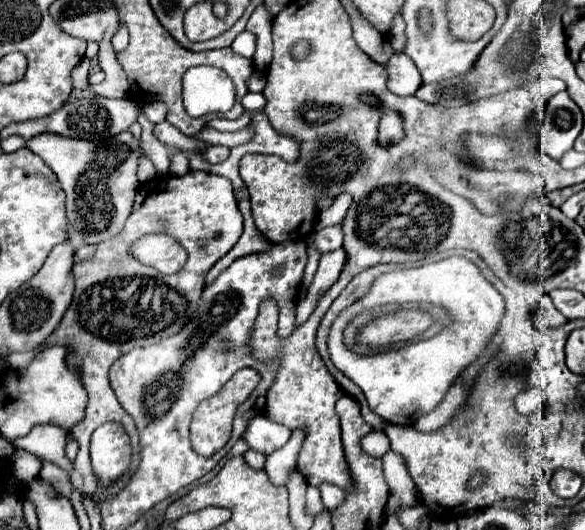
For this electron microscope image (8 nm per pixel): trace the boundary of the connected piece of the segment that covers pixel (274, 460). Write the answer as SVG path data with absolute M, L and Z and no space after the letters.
M295 431L283 449L271 453L265 463L265 471L273 485L287 485L289 475L295 471L295 457L303 443L303 431Z

